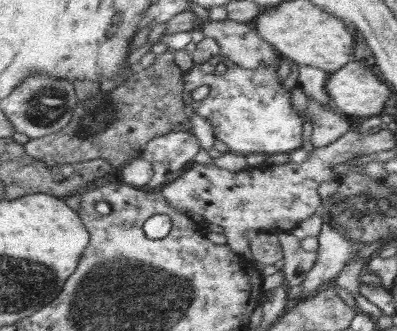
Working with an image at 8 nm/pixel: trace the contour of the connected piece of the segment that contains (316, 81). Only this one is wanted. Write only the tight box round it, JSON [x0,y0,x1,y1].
[297,65,344,116]

